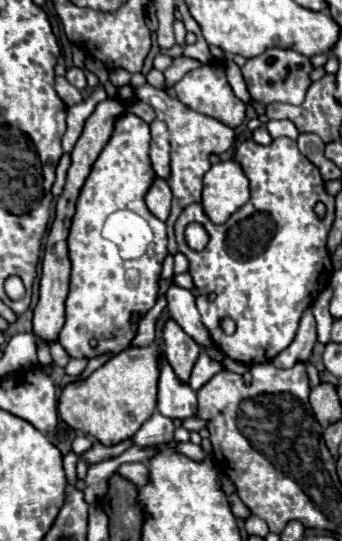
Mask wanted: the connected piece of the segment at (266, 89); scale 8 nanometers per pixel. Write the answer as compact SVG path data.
M267 48L267 52L251 58L245 62L243 78L247 82L249 96L257 100L259 104L267 106L273 102L289 102L289 104L303 104L305 92L311 86L311 70L313 64L307 56L295 52L295 50L283 50L283 48Z

